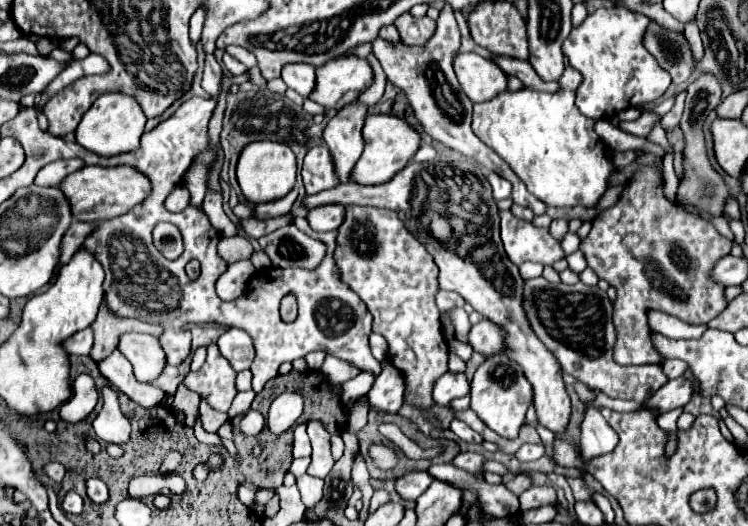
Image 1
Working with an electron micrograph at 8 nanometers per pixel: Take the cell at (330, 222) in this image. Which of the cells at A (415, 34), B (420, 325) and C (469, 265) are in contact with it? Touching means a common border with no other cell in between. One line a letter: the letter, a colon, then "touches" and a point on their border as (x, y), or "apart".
A: apart
B: touches (342, 219)
C: touches (326, 204)

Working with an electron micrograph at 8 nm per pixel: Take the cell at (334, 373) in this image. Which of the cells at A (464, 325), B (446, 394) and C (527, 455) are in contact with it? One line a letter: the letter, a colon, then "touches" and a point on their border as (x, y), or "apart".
A: apart
B: apart
C: apart

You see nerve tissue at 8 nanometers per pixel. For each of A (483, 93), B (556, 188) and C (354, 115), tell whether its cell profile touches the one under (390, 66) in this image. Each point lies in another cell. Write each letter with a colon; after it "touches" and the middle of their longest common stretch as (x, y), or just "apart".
A: touches (458, 81)
B: touches (472, 128)
C: apart

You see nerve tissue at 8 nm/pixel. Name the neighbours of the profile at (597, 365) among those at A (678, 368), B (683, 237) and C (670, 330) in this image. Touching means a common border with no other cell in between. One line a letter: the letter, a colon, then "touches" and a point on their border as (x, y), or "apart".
A: touches (664, 372)
B: touches (614, 344)
C: apart

